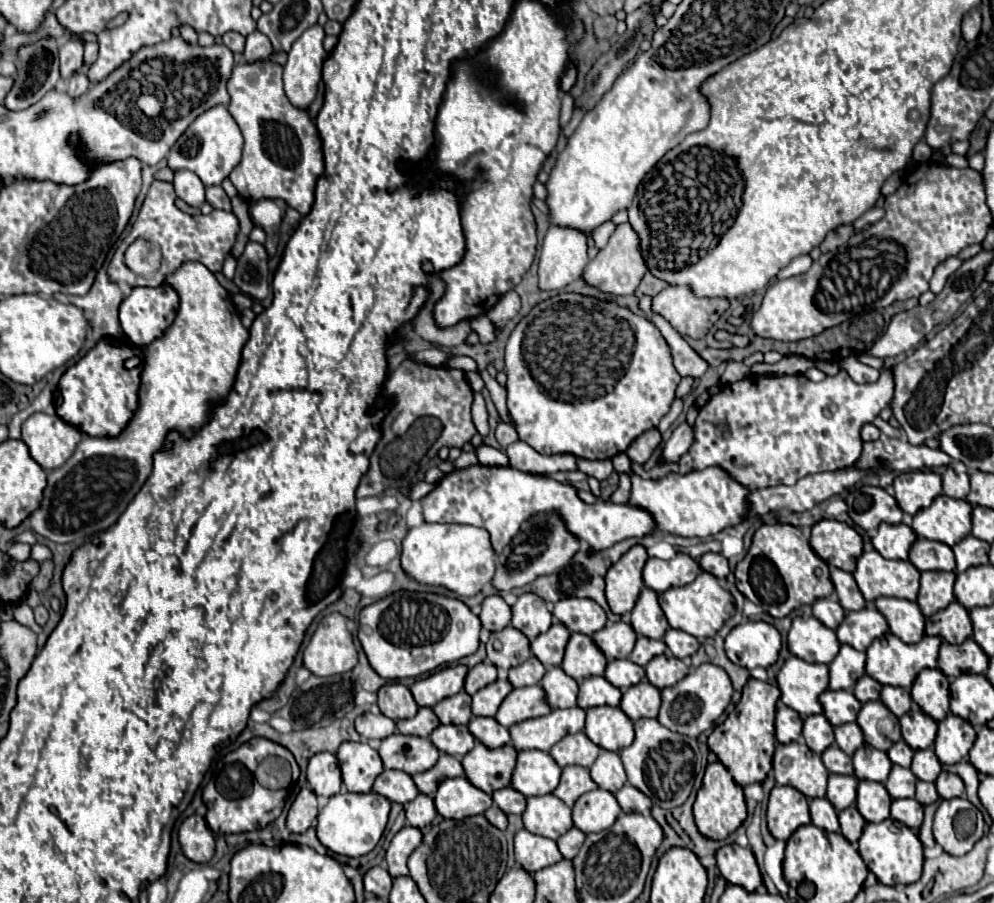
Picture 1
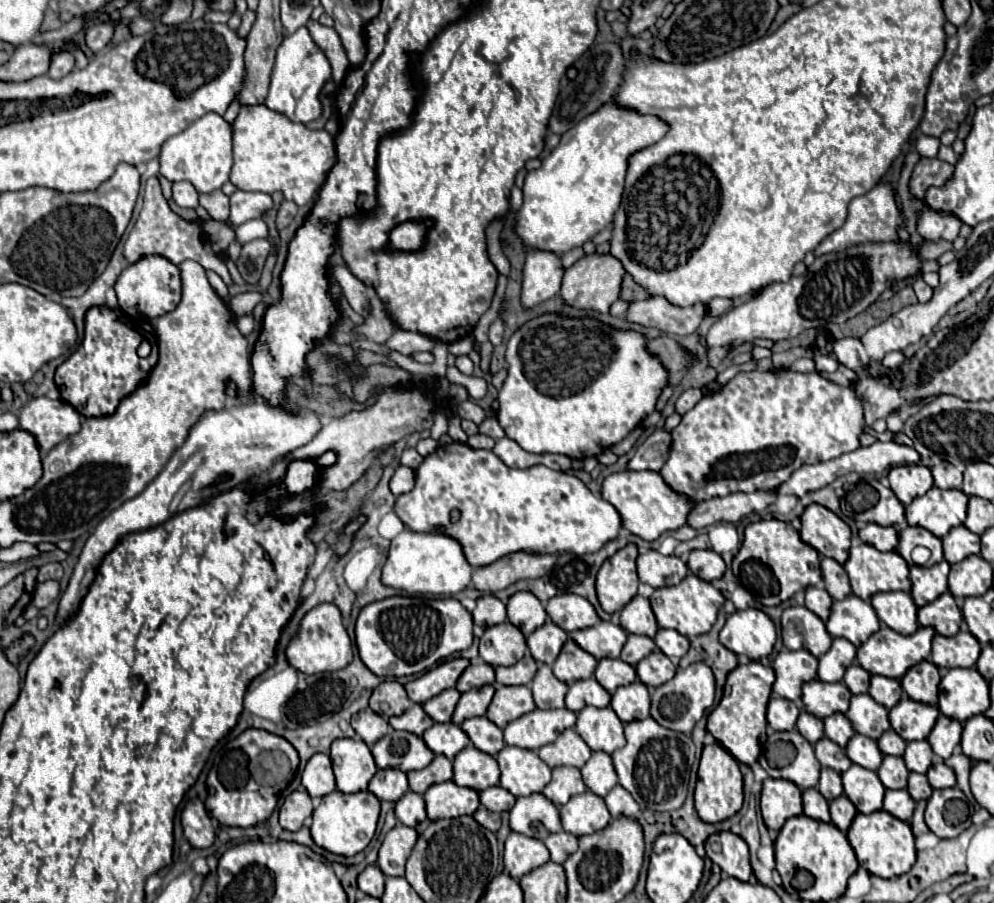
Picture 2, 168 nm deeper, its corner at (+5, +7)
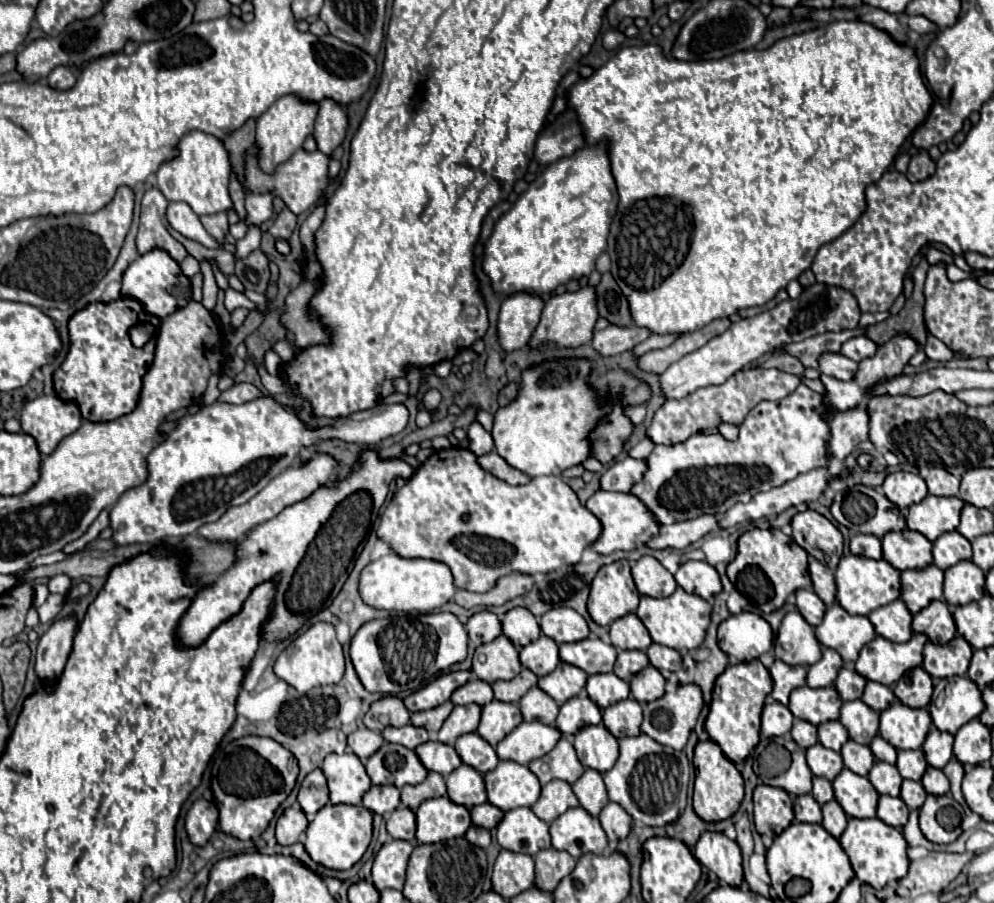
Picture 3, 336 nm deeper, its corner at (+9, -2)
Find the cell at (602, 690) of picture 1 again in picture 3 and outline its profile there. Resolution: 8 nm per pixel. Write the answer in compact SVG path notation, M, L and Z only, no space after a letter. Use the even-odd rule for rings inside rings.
M579 694L569 698L565 704L561 704L559 716L557 716L557 728L571 736L583 726L589 724L601 724L601 708L593 704L593 700L587 694Z

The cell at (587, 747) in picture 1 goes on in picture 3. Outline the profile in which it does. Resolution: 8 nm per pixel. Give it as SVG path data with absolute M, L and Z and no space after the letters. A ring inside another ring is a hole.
M561 738L557 742L557 746L549 754L545 754L543 758L533 760L529 764L529 770L535 772L535 776L541 780L541 784L547 784L553 778L573 784L585 772L583 764L579 762L579 758L575 754L573 744L567 738Z

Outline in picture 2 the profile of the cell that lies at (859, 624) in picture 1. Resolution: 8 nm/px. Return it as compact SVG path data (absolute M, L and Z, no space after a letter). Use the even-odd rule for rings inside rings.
M849 595L843 601L833 601L831 615L825 625L831 637L845 637L855 647L859 647L881 627L871 603L857 599L857 595Z

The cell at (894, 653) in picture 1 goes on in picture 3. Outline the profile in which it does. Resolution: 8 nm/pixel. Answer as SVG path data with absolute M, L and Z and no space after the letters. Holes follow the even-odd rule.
M913 634L909 642L895 644L883 636L875 636L863 646L855 662L855 670L867 680L893 686L909 668L921 666L927 636Z

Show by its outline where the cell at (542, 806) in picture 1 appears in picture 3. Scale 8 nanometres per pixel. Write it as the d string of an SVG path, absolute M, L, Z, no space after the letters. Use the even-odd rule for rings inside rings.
M513 808L497 826L497 842L505 850L533 856L551 846L549 824L543 822L531 808Z

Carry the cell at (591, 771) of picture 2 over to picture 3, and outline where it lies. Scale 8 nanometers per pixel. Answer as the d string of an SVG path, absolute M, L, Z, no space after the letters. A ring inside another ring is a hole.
M587 768L583 776L573 784L573 792L579 798L579 804L593 816L599 816L603 806L609 802L609 794L601 772L591 768Z

